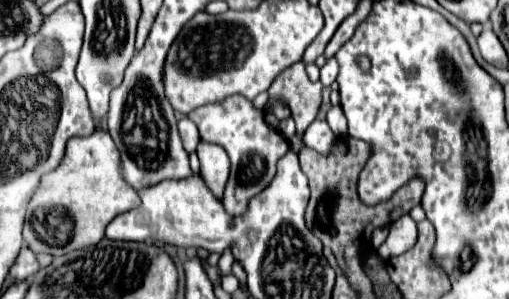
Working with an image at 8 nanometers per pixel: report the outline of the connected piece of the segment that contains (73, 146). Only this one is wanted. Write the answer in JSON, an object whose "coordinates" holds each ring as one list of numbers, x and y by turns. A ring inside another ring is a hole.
{"coordinates":[[94,131,90,137,72,137,66,143,66,153,64,153,62,163,54,171,42,175,40,187,36,189,36,193,30,201,30,209,36,209,36,207,62,207,62,209,68,211,68,217,72,221,72,231,68,235,68,241,62,243,62,245,50,247,50,255,66,255,74,249,84,249,84,247,96,245,104,237,106,225,118,213,126,213,126,211,134,209,136,205,140,205,138,193,132,187,128,187,128,183,120,177,118,167,120,167,120,153,118,153,118,149,116,149,116,145,114,145,108,131]]}

